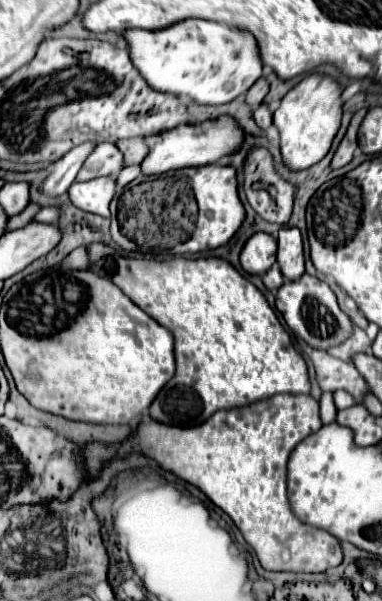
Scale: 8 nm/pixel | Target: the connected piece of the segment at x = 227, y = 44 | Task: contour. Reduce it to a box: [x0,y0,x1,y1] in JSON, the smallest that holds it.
[124,18,262,104]

